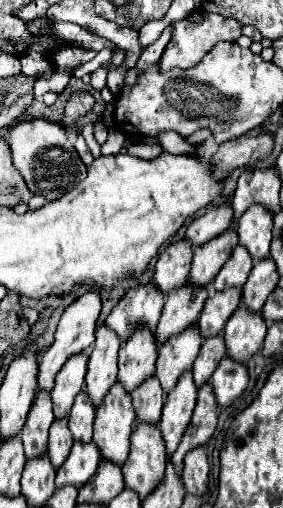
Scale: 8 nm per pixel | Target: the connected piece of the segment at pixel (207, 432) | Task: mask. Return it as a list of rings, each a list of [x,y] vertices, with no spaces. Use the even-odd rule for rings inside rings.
[[[204,385],[198,391],[198,401],[196,401],[196,409],[194,409],[194,417],[188,425],[188,431],[184,433],[176,453],[172,455],[172,465],[176,475],[182,475],[184,471],[184,457],[188,451],[198,449],[200,445],[208,443],[214,429],[216,429],[216,421],[218,421],[218,405],[212,393],[212,385]]]

